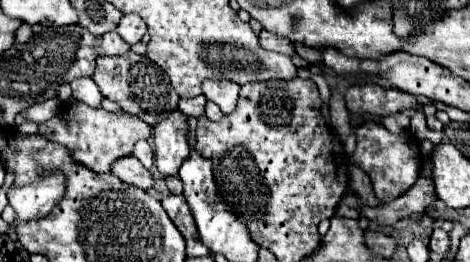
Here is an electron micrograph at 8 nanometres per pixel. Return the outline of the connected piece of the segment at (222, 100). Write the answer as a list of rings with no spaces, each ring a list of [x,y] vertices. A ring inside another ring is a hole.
[[[204,79],[202,81],[202,93],[208,101],[214,101],[222,113],[230,113],[236,107],[240,85],[230,79]]]

